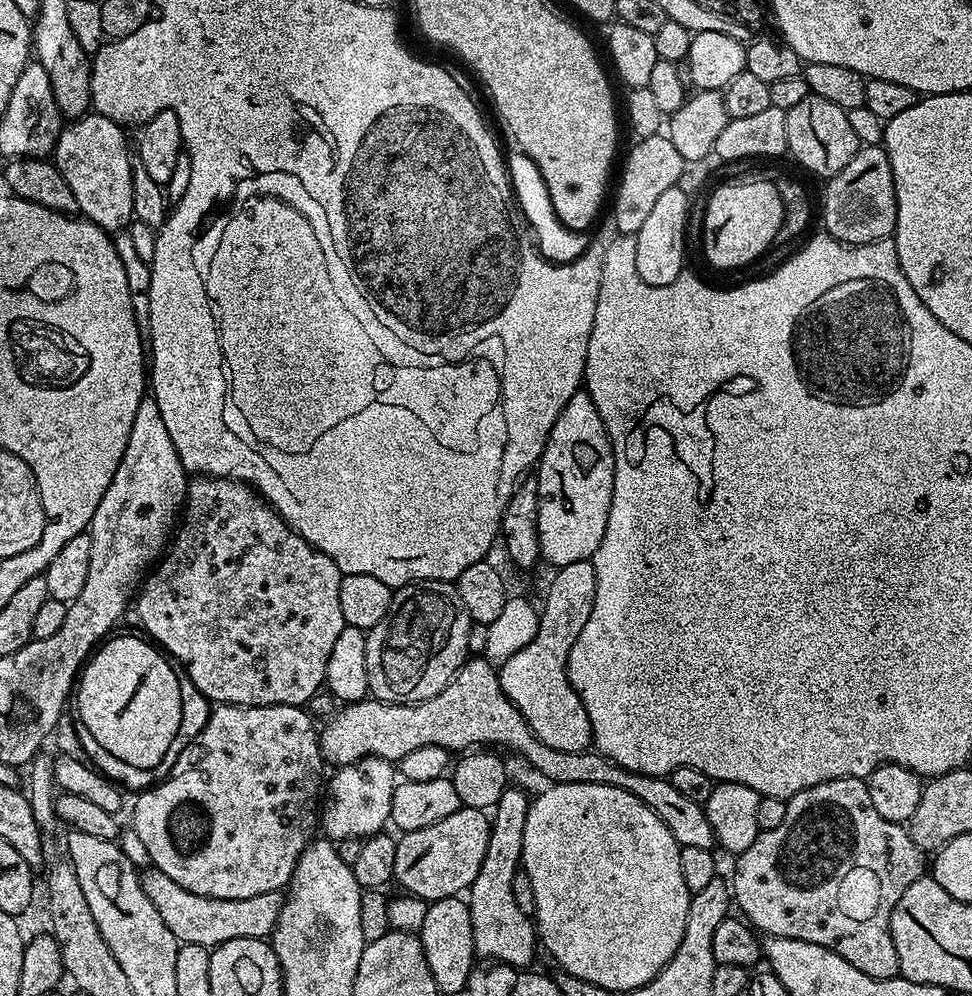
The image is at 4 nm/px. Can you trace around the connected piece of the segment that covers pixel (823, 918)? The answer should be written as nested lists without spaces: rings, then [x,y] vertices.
[[[843,776],[822,782],[794,794],[787,801],[782,823],[774,826],[774,830],[757,834],[754,842],[750,842],[750,850],[735,857],[736,869],[730,875],[730,887],[735,907],[740,907],[739,915],[765,937],[798,938],[826,946],[826,950],[842,954],[850,966],[875,980],[900,975],[890,918],[898,898],[925,875],[925,853],[910,838],[905,825],[886,822],[886,818],[874,810],[870,790],[861,777]]]

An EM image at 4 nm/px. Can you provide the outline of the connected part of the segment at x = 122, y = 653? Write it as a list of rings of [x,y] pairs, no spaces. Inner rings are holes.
[[[143,635],[115,636],[105,639],[93,651],[79,673],[80,708],[84,708],[84,720],[88,720],[88,728],[96,732],[96,740],[104,748],[116,752],[116,756],[124,756],[131,764],[156,764],[164,756],[164,748],[168,748],[168,740],[176,732],[176,720],[182,714],[178,672],[173,661]]]

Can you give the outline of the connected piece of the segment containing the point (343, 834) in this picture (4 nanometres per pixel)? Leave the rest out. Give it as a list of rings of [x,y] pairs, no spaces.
[[[367,756],[341,765],[333,772],[335,774],[329,784],[327,781],[320,808],[320,826],[325,830],[325,837],[334,842],[360,840],[383,831],[391,819],[389,812],[396,785],[395,767],[384,759]]]

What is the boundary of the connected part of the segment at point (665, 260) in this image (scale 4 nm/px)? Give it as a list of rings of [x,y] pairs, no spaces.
[[[677,186],[663,192],[651,208],[646,222],[642,222],[640,229],[634,233],[636,238],[634,262],[638,266],[638,278],[642,278],[642,282],[650,286],[666,286],[685,271],[684,248],[686,248],[690,196],[682,189],[683,187]]]

